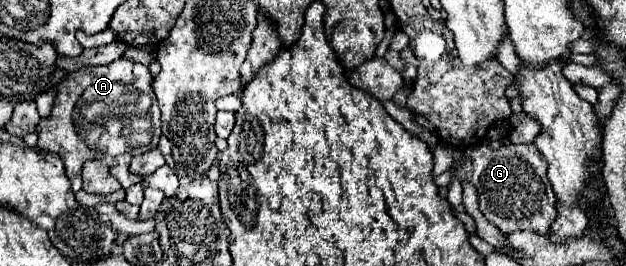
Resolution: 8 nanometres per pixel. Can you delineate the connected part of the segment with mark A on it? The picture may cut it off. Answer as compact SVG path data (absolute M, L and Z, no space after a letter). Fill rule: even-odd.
M118 58L108 66L88 66L78 72L70 72L66 80L58 84L58 96L54 98L54 106L48 118L42 118L38 122L38 148L46 152L56 152L66 166L66 174L72 182L72 192L78 192L82 186L80 178L80 168L86 160L92 158L106 158L112 156L114 162L114 178L122 184L122 188L128 188L136 182L142 182L138 174L130 172L130 160L136 154L144 154L152 148L156 148L158 138L162 132L160 124L160 110L158 110L158 100L154 98L152 92L152 76L148 72L148 66Z

